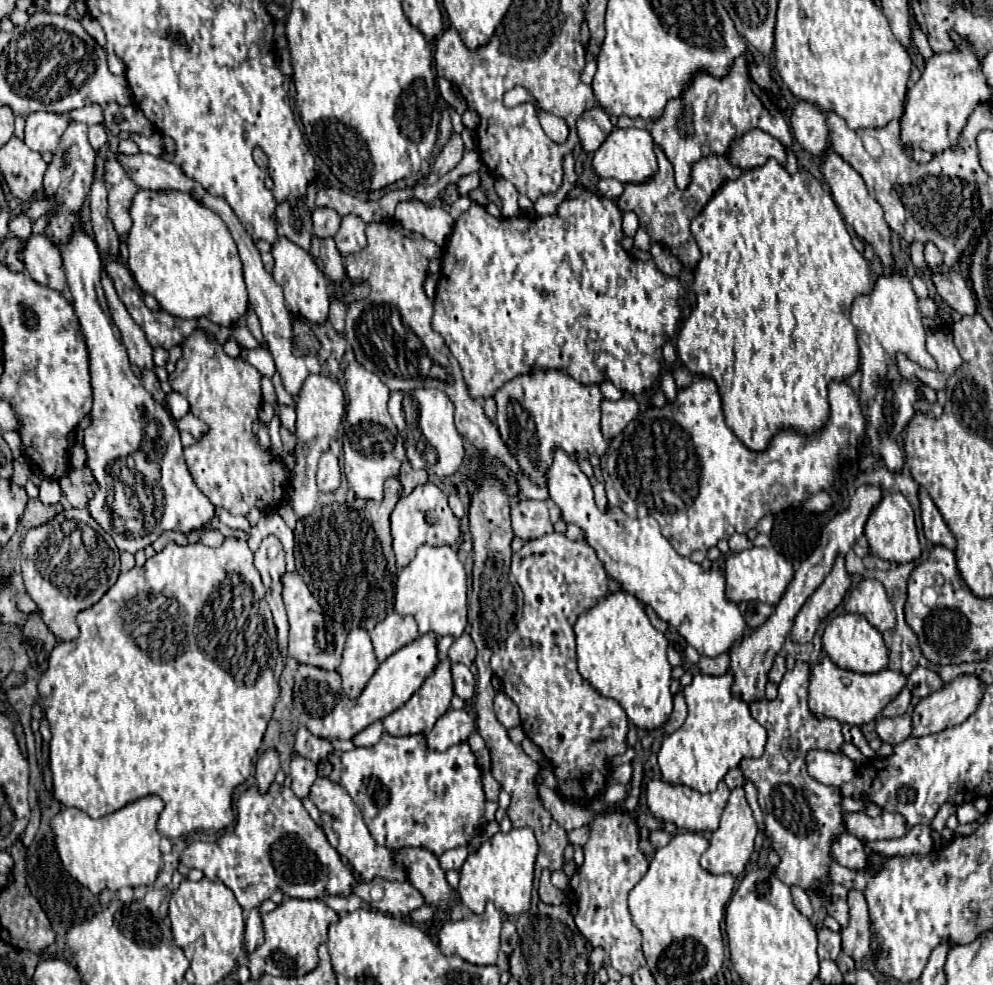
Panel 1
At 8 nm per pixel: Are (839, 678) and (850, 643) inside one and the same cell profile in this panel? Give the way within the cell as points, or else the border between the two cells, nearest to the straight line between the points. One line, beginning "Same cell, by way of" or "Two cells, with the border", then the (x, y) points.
Two cells, with the border (824, 655), (829, 656), (829, 659), (835, 665), (841, 667), (841, 669), (848, 669), (855, 673), (879, 673), (879, 671), (888, 668)

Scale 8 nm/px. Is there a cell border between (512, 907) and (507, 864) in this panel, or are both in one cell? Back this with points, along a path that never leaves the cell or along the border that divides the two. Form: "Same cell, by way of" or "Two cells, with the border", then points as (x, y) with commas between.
Same cell, by way of (503, 898)

